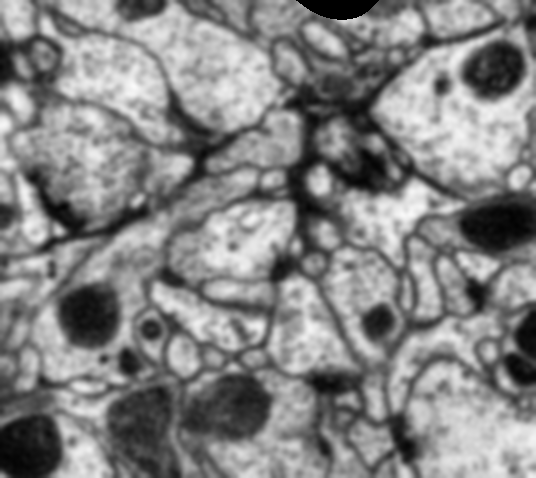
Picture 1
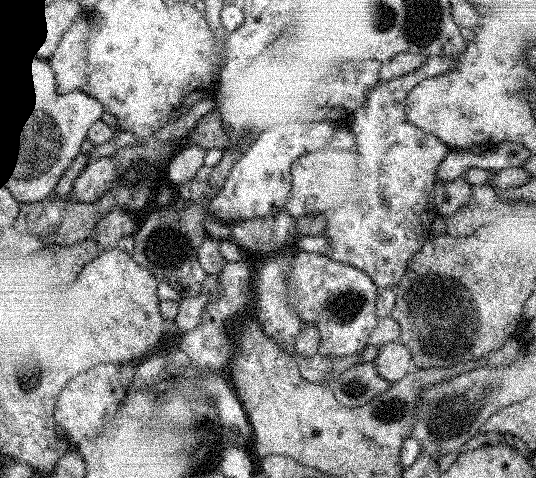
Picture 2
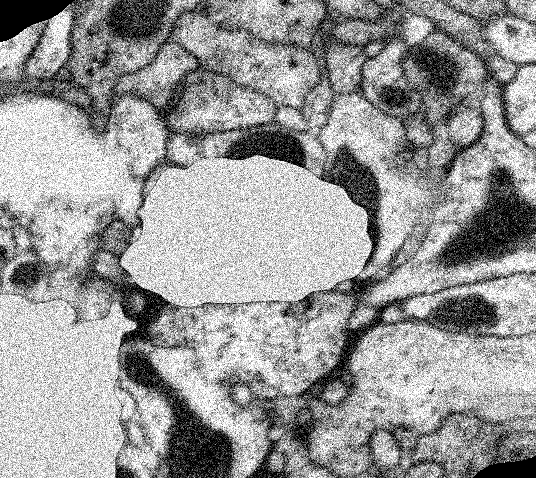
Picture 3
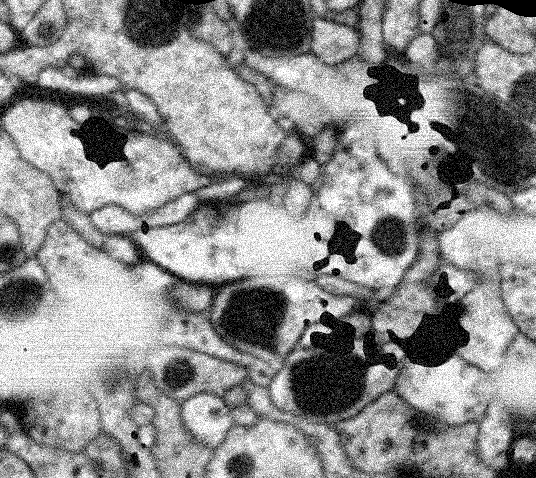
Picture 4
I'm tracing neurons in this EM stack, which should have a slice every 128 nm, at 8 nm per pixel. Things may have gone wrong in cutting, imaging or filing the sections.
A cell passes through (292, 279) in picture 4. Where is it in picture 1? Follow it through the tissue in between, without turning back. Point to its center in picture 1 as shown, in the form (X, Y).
(232, 329)

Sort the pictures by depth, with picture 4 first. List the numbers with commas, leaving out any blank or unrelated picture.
4, 2, 1, 3

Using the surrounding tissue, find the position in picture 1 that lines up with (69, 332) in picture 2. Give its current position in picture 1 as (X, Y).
(184, 46)

